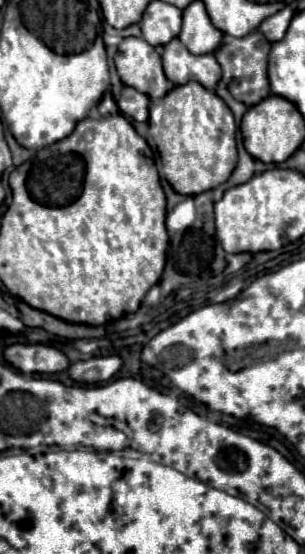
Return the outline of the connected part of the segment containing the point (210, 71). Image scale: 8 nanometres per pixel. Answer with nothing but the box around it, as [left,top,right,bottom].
[162,39,222,91]

